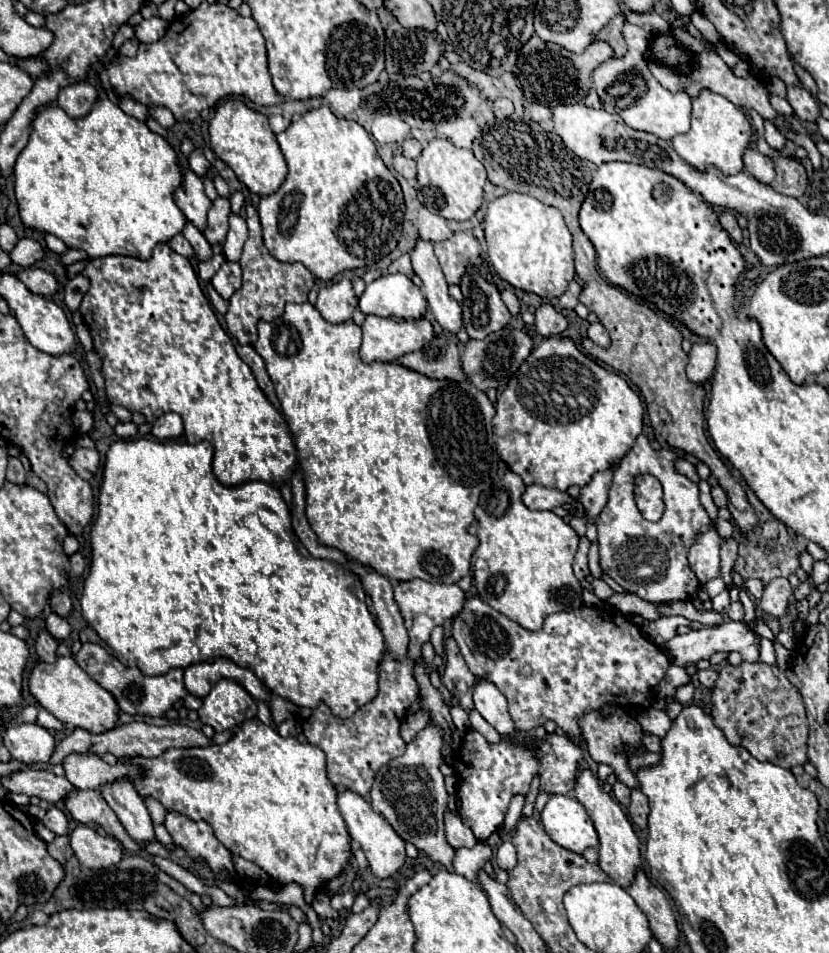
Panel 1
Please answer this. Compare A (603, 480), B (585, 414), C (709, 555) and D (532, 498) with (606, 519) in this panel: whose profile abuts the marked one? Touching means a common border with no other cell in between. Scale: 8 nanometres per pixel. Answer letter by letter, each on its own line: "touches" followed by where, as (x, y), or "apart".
A: touches (607, 495)
B: touches (630, 449)
C: touches (688, 553)
D: apart

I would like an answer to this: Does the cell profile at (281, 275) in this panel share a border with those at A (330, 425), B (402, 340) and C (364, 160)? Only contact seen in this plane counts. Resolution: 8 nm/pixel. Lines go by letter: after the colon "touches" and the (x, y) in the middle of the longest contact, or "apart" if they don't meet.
A: touches (275, 318)
B: apart
C: touches (273, 255)

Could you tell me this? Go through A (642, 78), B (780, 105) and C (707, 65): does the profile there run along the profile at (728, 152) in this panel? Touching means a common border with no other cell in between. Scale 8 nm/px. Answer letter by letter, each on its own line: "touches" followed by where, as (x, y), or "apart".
A: touches (690, 122)
B: apart
C: touches (721, 95)

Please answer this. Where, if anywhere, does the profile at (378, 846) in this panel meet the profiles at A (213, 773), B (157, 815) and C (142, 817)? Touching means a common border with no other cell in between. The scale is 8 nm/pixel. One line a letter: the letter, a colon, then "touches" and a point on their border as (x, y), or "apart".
A: touches (343, 817)
B: apart
C: apart

